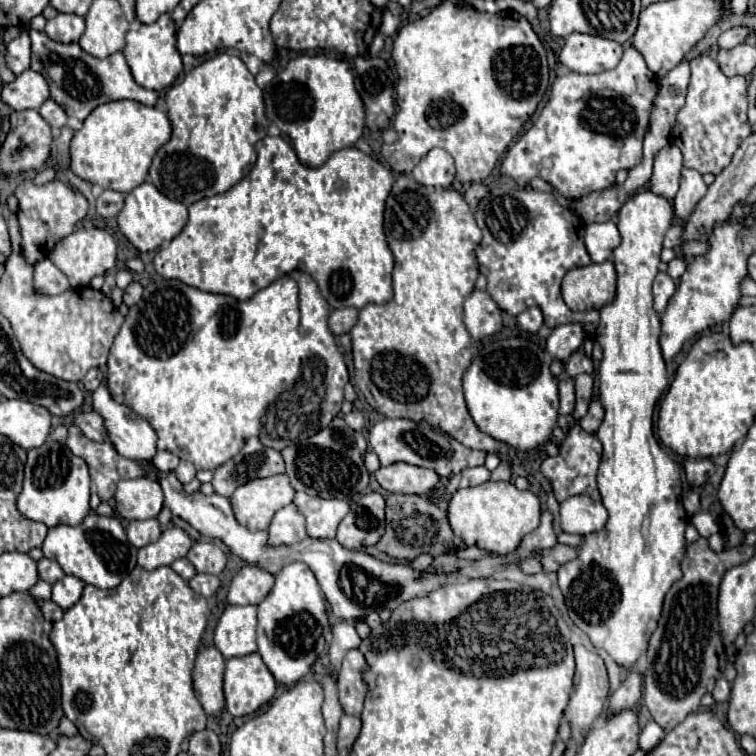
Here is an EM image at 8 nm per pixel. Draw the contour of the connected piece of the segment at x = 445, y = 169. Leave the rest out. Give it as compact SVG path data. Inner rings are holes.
M433 148L421 158L421 164L417 164L411 174L423 186L449 188L455 178L455 164L449 152L443 148Z

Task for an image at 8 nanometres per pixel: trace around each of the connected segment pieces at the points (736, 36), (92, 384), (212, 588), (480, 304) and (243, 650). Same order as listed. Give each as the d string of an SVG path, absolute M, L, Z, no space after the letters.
M735 26L731 30L725 30L721 36L719 36L719 48L733 48L737 44L741 44L753 30L751 28L745 28L745 26Z
M91 368L81 382L83 382L83 386L85 386L87 390L95 390L95 388L103 382L103 374L101 374L99 368Z
M195 574L191 580L189 580L189 586L191 590L195 590L197 594L209 598L217 592L219 588L219 578L213 576L213 574Z
M473 288L465 298L465 326L475 340L501 330L501 310L489 292Z
M227 606L215 628L215 646L225 658L257 652L257 606Z

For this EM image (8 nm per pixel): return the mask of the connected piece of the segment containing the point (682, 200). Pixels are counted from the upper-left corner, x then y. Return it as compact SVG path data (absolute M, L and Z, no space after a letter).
M683 168L681 170L681 186L679 186L677 196L673 198L675 214L685 220L691 214L691 210L695 208L695 204L705 196L705 192L707 192L707 184L705 184L703 176L697 170Z

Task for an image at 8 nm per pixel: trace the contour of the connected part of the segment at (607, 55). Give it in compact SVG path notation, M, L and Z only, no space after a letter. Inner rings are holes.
M573 32L565 38L559 52L559 60L573 72L579 74L599 74L611 70L619 64L623 46L593 34Z

